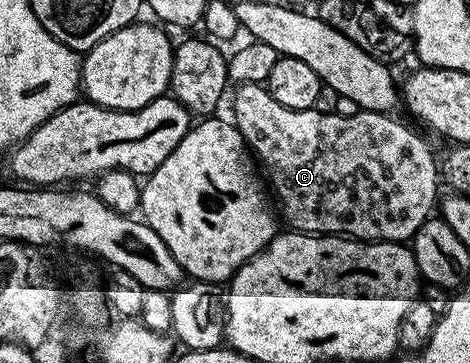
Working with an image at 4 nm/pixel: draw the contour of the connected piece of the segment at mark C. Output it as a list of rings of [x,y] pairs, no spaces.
[[[263,84],[242,85],[235,91],[236,98],[232,101],[235,127],[262,166],[271,192],[274,197],[276,192],[280,200],[279,212],[282,217],[284,212],[295,232],[408,243],[418,227],[433,216],[438,205],[436,184],[439,186],[442,181],[438,157],[410,126],[395,121],[394,116],[388,113],[361,111],[343,117],[334,111],[320,113],[319,108],[294,111],[290,107],[282,107],[282,103],[269,95]]]

